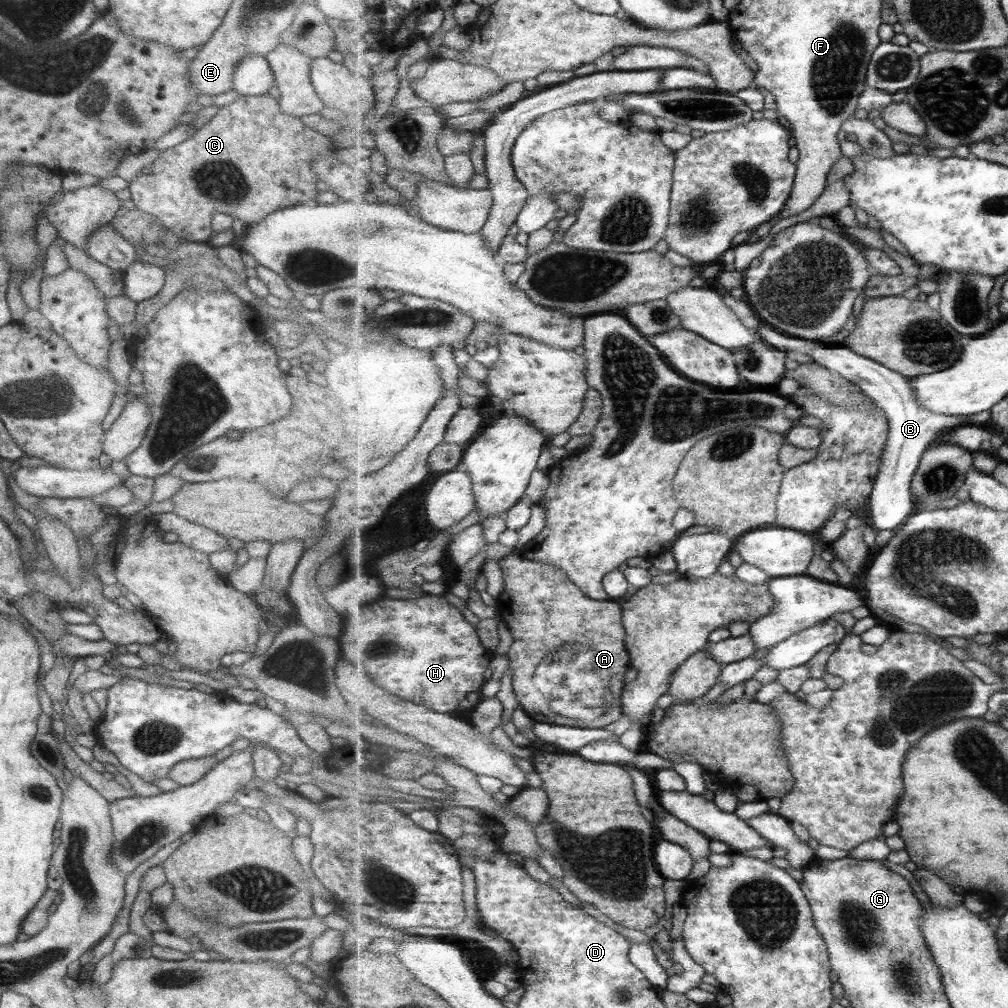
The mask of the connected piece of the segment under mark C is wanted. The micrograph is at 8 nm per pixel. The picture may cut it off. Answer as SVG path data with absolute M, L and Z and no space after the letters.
M267 93L259 94L259 96L241 95L234 102L227 104L227 106L219 107L216 114L203 127L196 130L193 137L163 152L159 152L157 161L149 166L151 173L139 173L126 188L130 192L130 199L135 205L136 210L141 210L141 212L145 212L145 214L157 218L157 221L161 222L161 226L165 226L165 229L171 231L175 236L183 240L203 243L213 234L210 223L211 217L213 217L215 213L231 216L236 221L238 227L247 228L252 225L257 225L257 223L263 221L267 215L277 210L285 209L285 206L295 206L295 204L301 204L301 202L305 202L305 200L315 200L320 192L315 187L318 178L314 172L311 172L312 166L309 162L313 162L313 159L315 159L317 155L323 155L323 153L327 153L327 151L331 153L333 150L335 149L329 138L305 127L299 117L283 114L283 112L279 110L277 101L275 101L273 97L269 97Z

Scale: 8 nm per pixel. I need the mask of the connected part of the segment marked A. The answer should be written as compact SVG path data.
M515 552L508 554L501 559L501 570L505 578L505 591L497 600L498 616L503 620L504 625L510 630L514 639L510 646L507 656L509 657L509 668L513 670L512 686L514 695L522 709L535 723L547 722L549 724L558 724L561 726L574 726L575 728L603 728L611 722L617 722L624 716L623 692L627 685L628 672L632 669L632 658L630 657L628 646L626 644L626 629L624 626L624 610L622 605L616 600L599 601L588 598L584 591L573 581L569 580L569 575L555 565L528 560L522 555L516 555Z

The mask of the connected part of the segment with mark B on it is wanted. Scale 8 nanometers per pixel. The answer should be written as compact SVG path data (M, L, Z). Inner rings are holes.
M765 322L755 331L758 333L759 340L777 350L784 353L807 354L814 363L837 371L843 378L856 384L866 396L885 411L889 419L889 438L883 449L882 468L870 496L872 528L876 531L891 530L894 532L901 527L916 510L911 494L911 482L923 453L929 445L941 441L949 431L955 432L959 427L973 424L966 421L968 416L949 416L925 410L916 399L910 377L903 376L884 364L875 363L869 358L860 356L847 346L839 345L829 348L827 343L823 344L821 341L801 340L801 338L786 335Z

